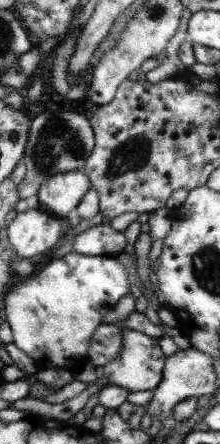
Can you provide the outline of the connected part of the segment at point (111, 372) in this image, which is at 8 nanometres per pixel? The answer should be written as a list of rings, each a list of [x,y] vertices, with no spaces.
[[[128,328],[120,330],[122,334],[122,349],[116,360],[99,369],[100,377],[106,378],[106,385],[124,388],[128,393],[138,391],[154,391],[160,384],[165,357],[158,347],[157,339],[149,338],[140,332]]]

